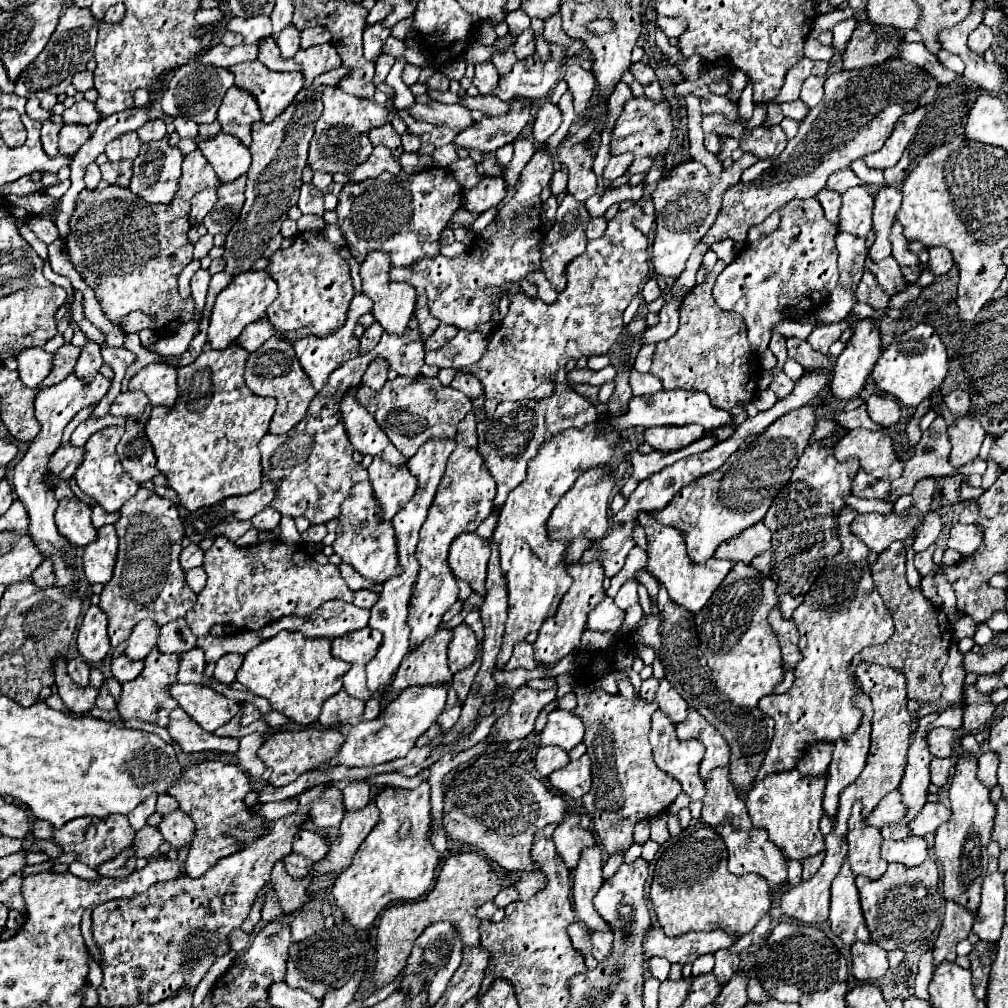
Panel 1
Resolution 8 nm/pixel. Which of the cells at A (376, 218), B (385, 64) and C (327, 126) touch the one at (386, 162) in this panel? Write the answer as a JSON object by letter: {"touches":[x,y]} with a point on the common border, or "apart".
{"A":{"touches":[376,176]},"B":"apart","C":{"touches":[362,162]}}

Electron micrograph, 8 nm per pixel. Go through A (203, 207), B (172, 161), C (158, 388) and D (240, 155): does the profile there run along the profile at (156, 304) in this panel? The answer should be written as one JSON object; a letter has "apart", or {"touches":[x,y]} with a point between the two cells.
{"A":{"touches":[190,202]},"B":{"touches":[173,195]},"C":"apart","D":{"touches":[210,165]}}

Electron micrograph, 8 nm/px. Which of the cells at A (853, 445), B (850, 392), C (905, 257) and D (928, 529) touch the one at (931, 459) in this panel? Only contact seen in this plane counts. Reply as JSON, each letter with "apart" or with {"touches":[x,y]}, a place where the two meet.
{"A":{"touches":[900,474]},"B":"apart","C":"apart","D":"apart"}

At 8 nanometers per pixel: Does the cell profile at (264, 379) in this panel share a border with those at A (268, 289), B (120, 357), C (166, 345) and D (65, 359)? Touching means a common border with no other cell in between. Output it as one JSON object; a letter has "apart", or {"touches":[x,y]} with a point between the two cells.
{"A":"apart","B":"apart","C":"apart","D":"apart"}

